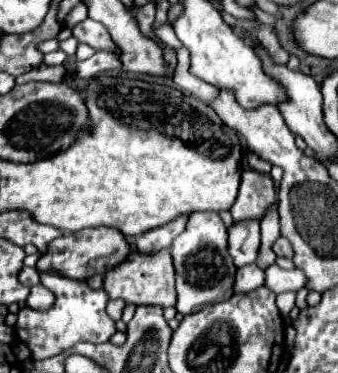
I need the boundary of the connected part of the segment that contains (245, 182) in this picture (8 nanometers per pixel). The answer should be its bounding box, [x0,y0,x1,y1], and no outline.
[230,168,276,222]

